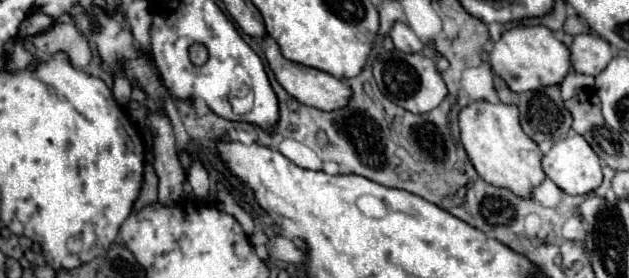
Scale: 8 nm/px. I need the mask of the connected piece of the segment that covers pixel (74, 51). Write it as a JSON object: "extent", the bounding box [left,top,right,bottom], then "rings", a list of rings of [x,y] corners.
{"extent":[31,22,91,68],"rings":[[[55,22],[49,30],[35,34],[31,40],[35,48],[39,48],[47,56],[65,52],[75,68],[85,68],[91,62],[91,48],[73,24]]]}

